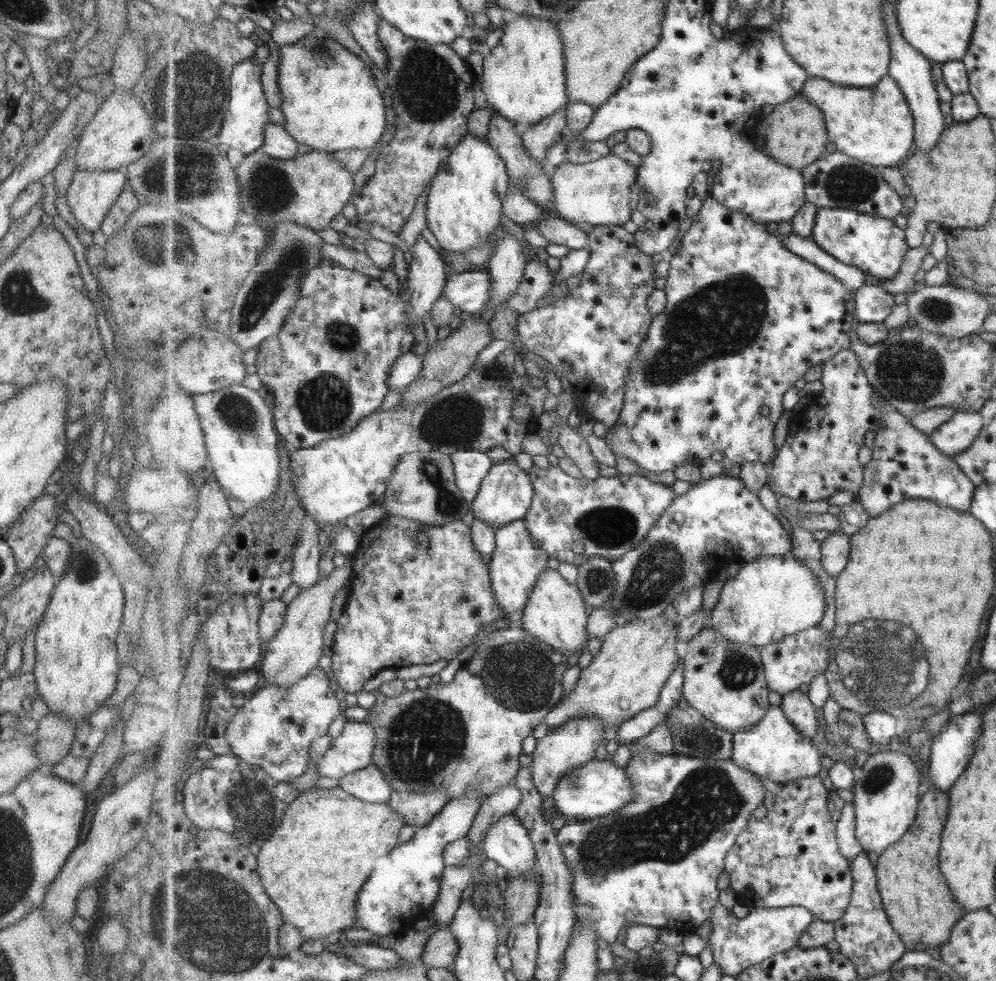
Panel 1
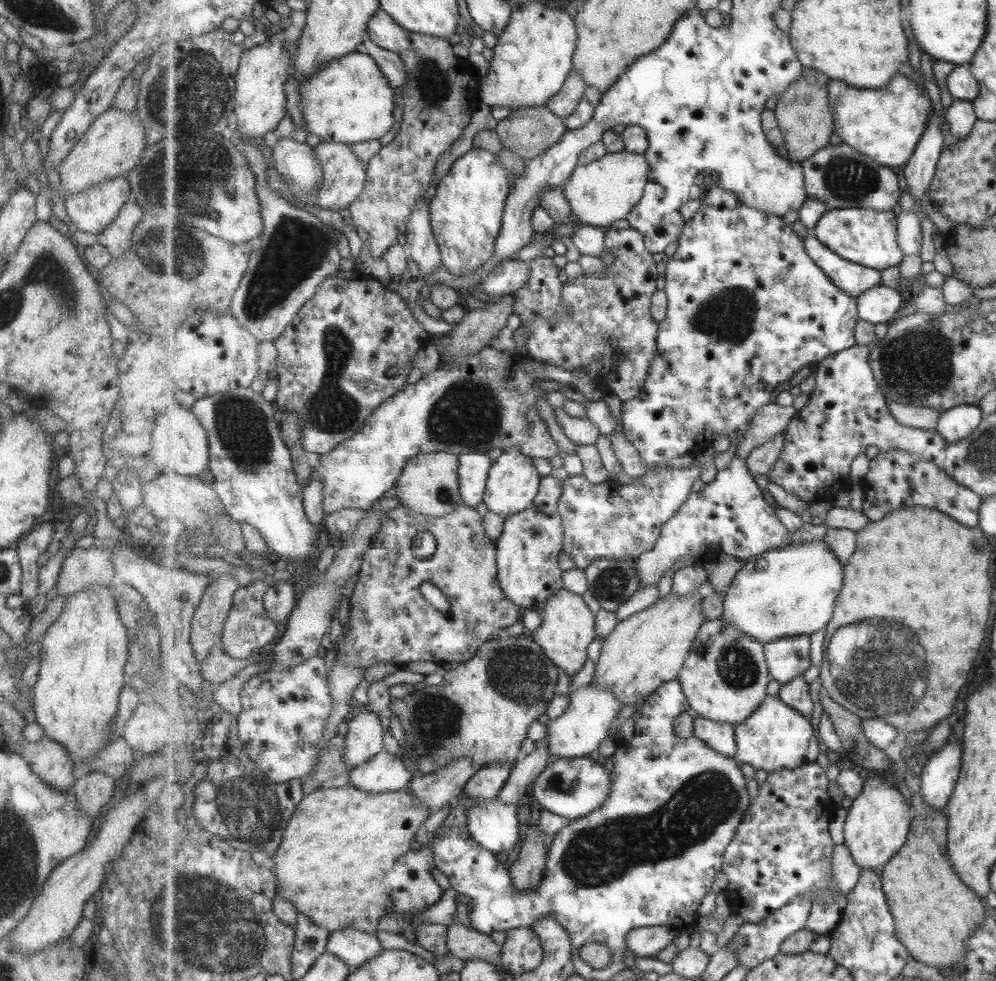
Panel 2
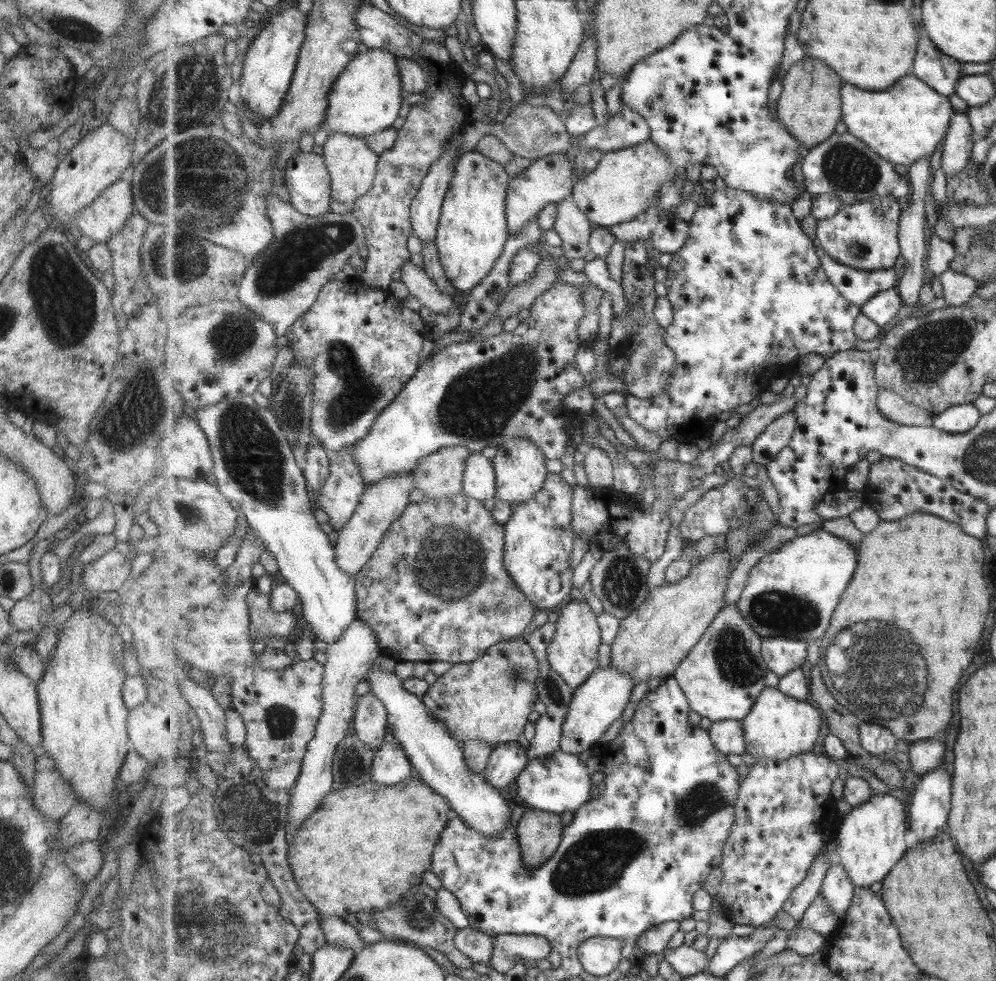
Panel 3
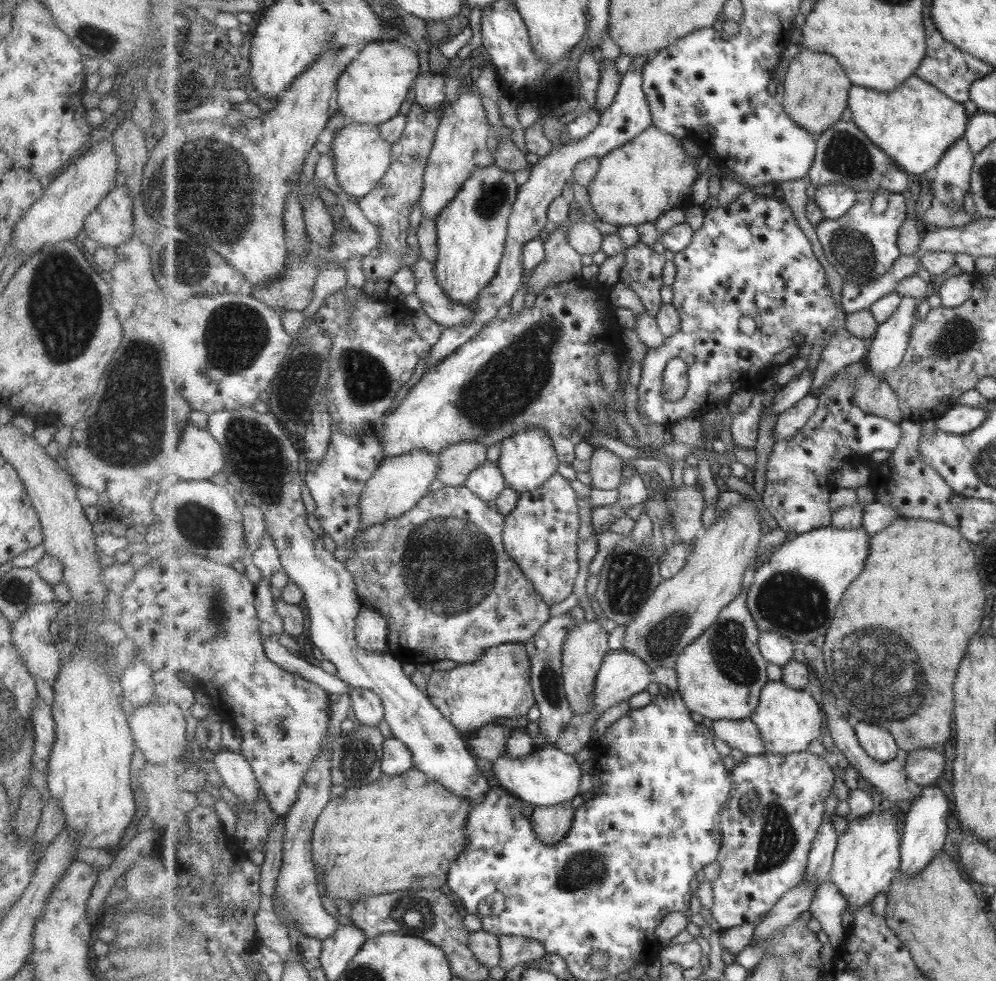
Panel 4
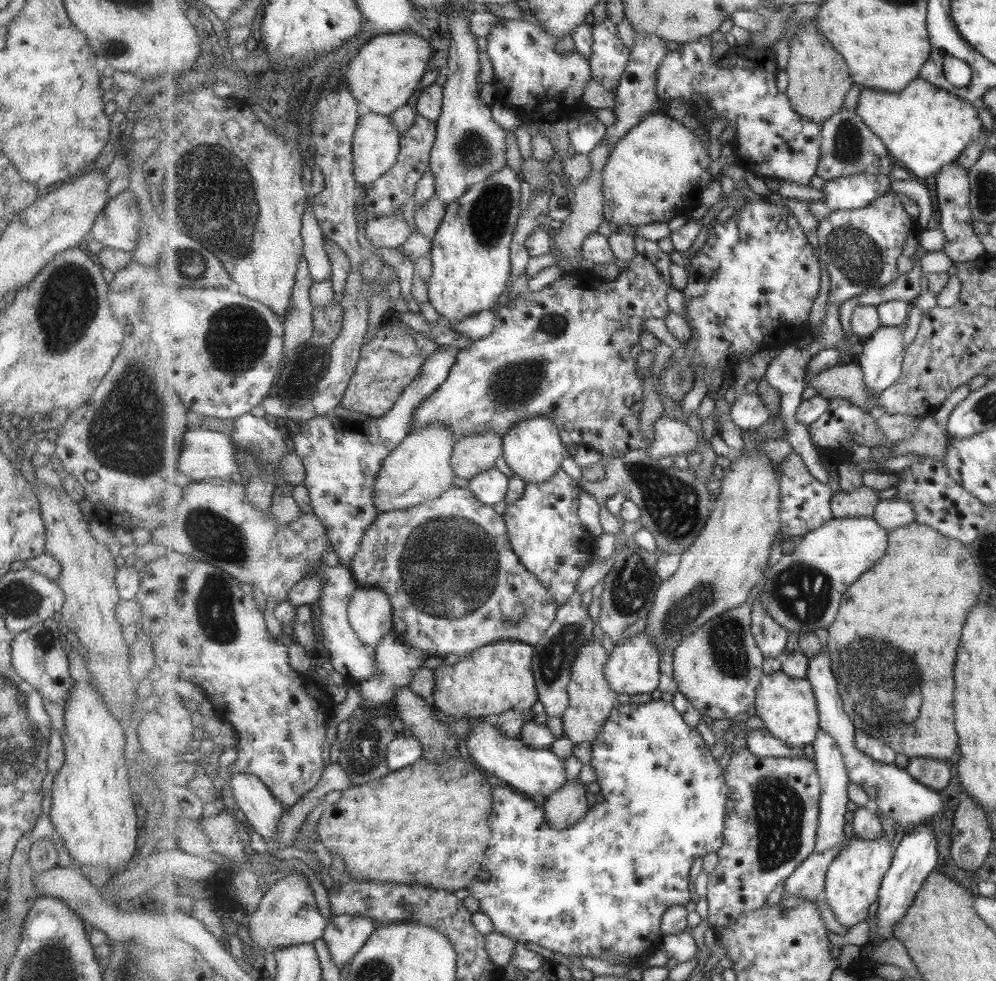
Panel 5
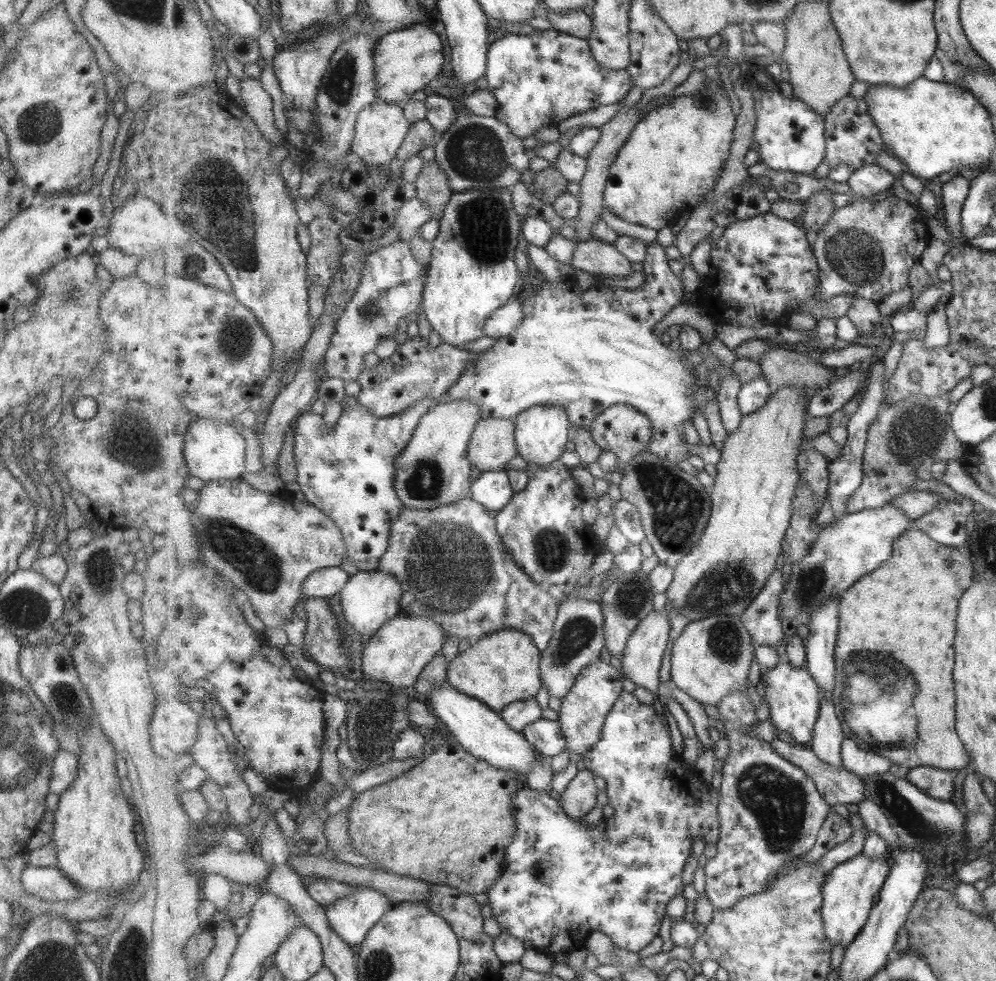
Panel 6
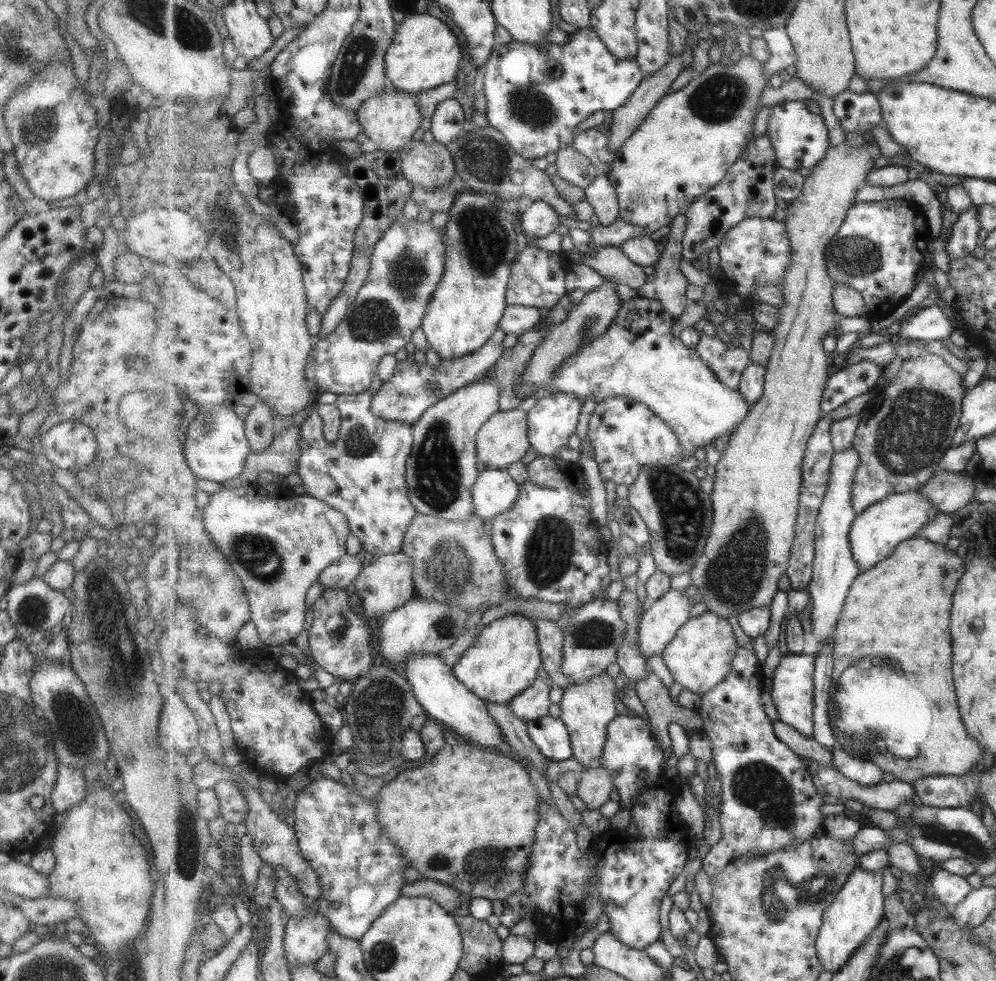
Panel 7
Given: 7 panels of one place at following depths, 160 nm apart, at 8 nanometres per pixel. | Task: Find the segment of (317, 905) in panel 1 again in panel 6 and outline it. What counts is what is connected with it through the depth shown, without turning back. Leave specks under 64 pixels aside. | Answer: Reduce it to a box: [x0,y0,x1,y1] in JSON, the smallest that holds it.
[347,741,526,894]

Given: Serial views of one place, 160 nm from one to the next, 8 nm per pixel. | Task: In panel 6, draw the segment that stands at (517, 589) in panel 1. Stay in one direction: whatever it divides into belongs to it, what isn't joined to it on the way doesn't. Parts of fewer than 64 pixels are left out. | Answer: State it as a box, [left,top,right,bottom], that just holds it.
[494,460,604,603]

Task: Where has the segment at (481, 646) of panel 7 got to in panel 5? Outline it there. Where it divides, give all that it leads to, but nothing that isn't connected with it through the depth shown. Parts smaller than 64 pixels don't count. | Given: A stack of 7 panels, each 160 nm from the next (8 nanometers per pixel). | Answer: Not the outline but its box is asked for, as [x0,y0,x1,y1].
[433,641,540,718]

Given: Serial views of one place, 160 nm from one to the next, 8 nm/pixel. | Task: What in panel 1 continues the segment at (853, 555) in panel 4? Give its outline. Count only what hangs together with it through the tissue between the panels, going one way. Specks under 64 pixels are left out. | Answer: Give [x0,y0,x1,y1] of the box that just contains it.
[710,552,826,648]

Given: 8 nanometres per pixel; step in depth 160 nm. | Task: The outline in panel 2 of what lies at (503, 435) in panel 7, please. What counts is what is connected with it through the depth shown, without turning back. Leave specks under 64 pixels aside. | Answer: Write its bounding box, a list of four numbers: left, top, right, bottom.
[394,452,465,518]

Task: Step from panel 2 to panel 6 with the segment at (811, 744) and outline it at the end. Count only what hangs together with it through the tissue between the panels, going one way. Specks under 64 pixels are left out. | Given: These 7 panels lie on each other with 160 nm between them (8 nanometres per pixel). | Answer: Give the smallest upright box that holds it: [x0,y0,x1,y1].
[761,662,823,745]

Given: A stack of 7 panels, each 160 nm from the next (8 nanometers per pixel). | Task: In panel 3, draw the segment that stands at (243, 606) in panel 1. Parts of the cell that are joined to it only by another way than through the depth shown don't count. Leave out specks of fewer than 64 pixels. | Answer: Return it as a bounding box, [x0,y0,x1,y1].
[247,590,297,643]

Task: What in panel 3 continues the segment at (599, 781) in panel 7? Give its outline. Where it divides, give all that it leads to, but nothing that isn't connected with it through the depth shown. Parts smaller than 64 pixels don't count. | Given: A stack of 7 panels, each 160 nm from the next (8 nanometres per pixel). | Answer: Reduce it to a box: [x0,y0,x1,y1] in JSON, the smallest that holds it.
[516,808,565,870]

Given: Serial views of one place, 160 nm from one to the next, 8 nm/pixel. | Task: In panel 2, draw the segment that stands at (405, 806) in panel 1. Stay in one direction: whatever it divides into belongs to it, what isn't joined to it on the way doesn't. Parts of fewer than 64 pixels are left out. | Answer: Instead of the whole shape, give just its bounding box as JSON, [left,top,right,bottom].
[407,756,476,816]

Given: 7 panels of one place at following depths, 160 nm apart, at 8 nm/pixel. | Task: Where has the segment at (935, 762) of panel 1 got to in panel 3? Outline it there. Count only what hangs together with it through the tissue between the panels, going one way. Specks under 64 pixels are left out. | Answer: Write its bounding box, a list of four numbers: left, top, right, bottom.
[909,764,953,843]

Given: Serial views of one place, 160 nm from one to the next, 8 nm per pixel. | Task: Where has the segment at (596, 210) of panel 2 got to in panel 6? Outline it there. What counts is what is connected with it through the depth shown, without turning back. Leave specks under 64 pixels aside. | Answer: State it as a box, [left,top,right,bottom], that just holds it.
[605,80,738,231]

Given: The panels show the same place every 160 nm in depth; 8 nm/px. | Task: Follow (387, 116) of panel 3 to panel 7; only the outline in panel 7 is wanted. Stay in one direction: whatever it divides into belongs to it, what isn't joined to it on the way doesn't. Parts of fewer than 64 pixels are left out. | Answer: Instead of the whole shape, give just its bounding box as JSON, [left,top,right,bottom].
[385,12,463,94]

